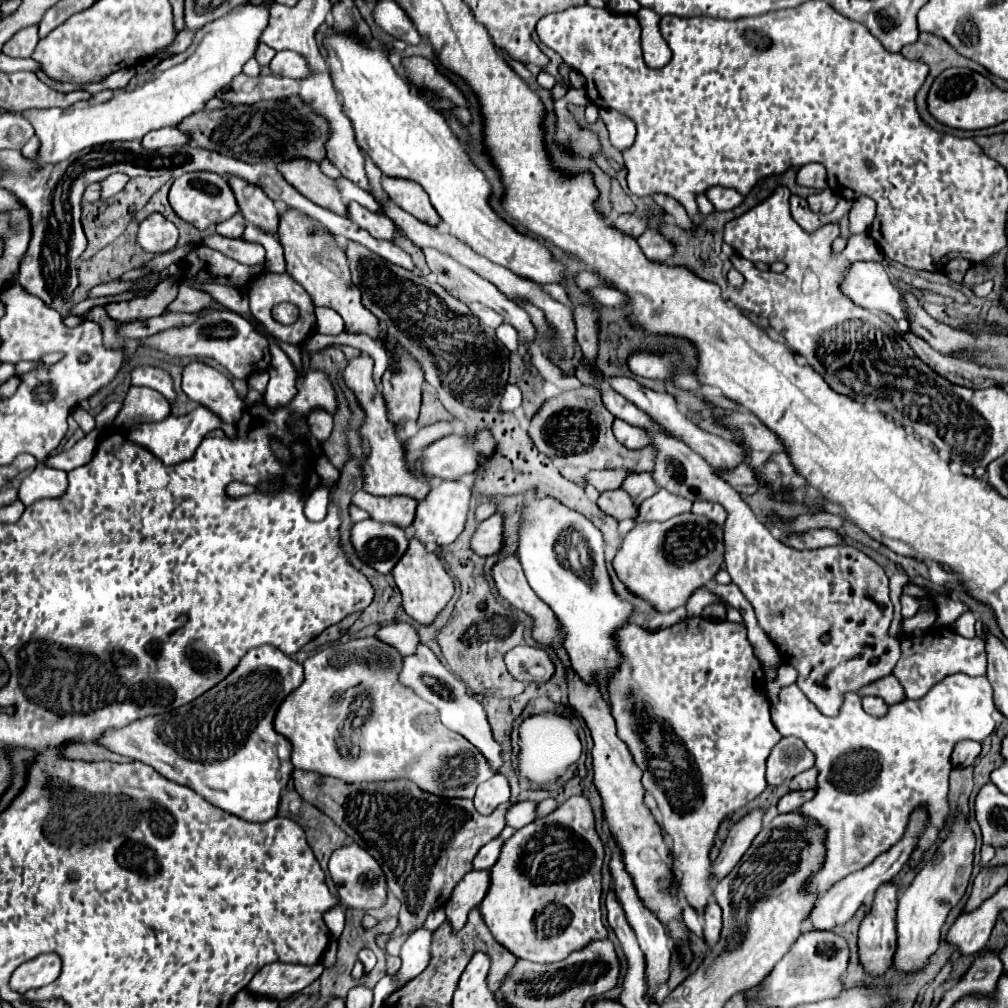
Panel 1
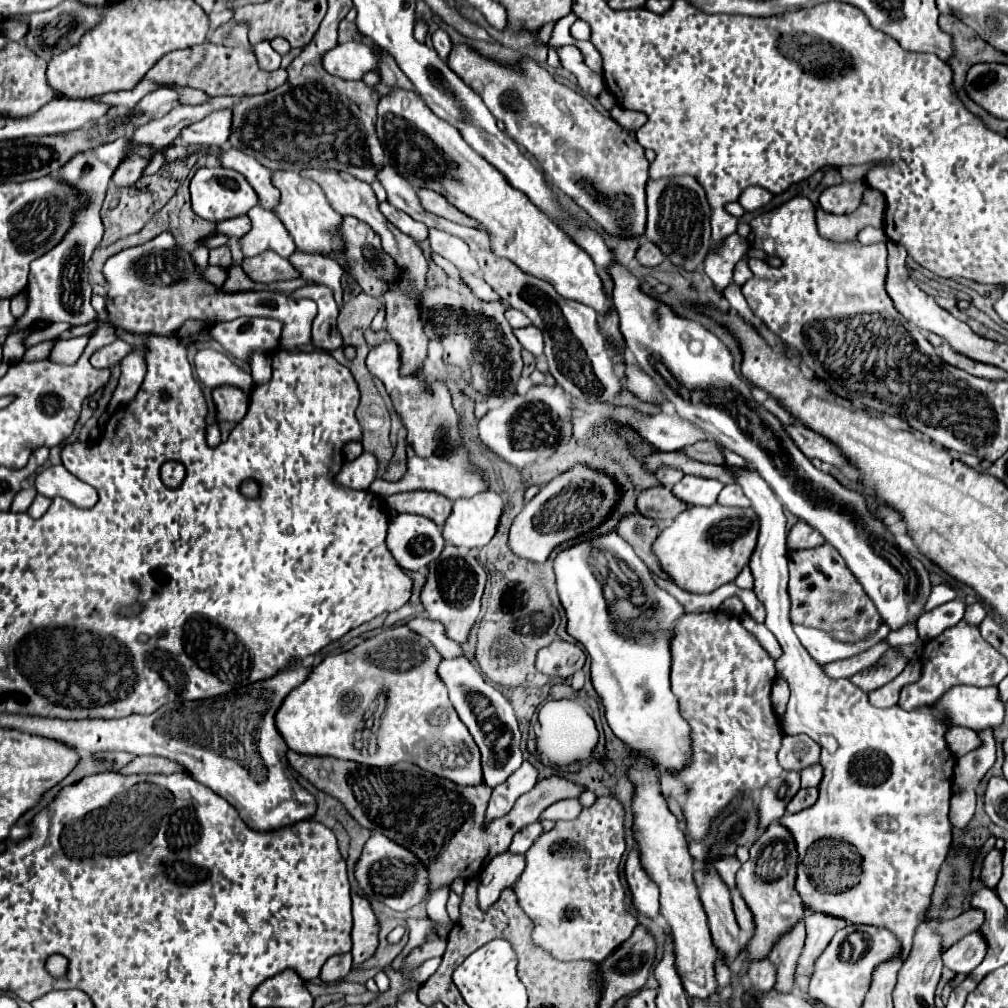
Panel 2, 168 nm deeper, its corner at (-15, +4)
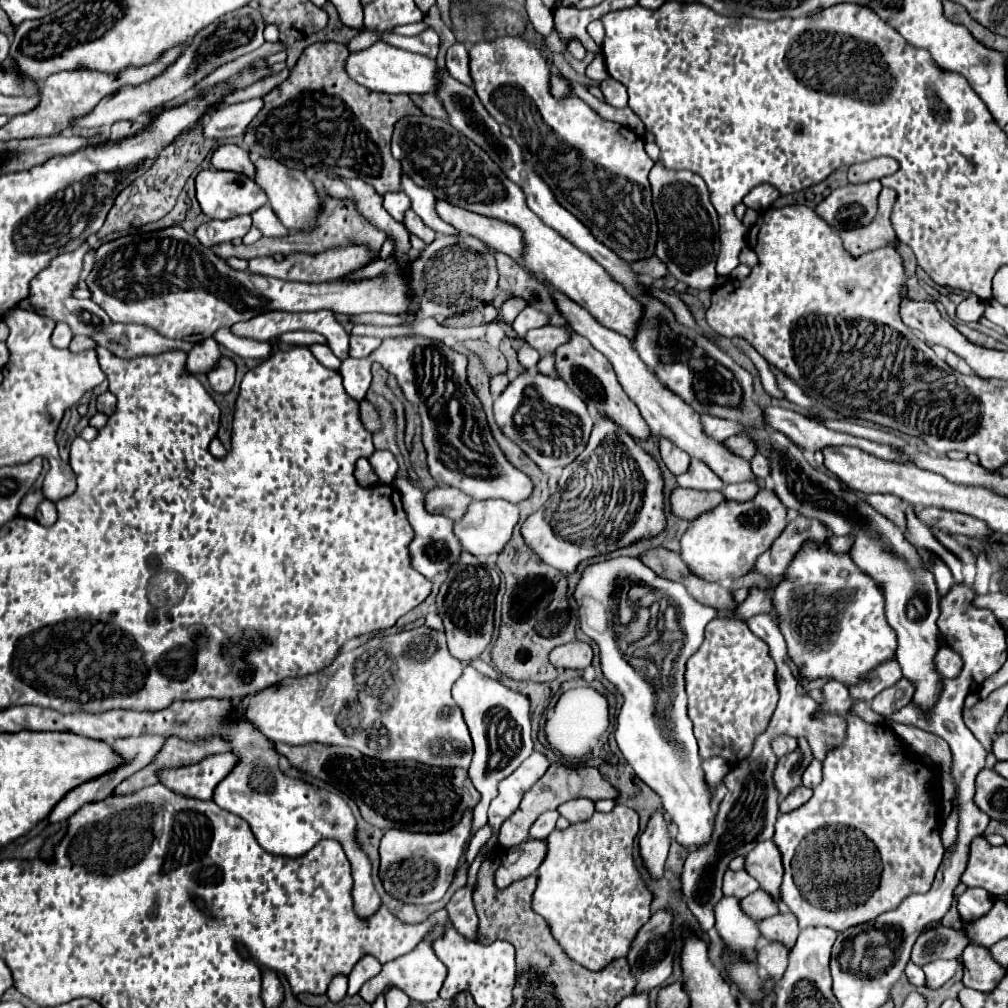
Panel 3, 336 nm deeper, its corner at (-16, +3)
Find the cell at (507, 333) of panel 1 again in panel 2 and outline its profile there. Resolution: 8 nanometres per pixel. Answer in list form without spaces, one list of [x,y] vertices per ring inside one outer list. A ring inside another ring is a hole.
[[[527,326],[527,328],[517,328],[513,332],[525,350],[529,350],[535,356],[539,356],[543,352],[543,336],[541,336],[539,328]]]

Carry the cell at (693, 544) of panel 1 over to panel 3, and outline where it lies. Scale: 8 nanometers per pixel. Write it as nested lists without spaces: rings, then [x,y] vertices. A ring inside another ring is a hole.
[[[760,489],[752,501],[724,501],[694,519],[680,541],[680,559],[704,581],[734,581],[754,569],[758,555],[772,545],[786,525],[786,507],[778,501],[776,493],[772,489]]]

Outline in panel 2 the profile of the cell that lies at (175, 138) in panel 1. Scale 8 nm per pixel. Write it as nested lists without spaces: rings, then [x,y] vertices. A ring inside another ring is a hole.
[[[231,110],[211,112],[205,120],[199,120],[183,132],[179,132],[181,144],[199,144],[199,146],[225,146],[231,130]]]

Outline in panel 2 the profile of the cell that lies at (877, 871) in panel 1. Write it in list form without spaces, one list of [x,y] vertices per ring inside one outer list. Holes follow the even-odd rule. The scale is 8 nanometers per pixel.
[[[811,912],[807,916],[807,920],[805,920],[807,940],[805,940],[805,948],[803,948],[803,954],[799,958],[799,966],[797,966],[797,972],[795,972],[795,978],[797,978],[801,992],[807,990],[807,982],[809,982],[813,962],[825,950],[825,946],[833,938],[833,934],[839,928],[843,928],[845,924],[847,924],[845,920],[839,920],[837,916],[827,916],[823,912]]]

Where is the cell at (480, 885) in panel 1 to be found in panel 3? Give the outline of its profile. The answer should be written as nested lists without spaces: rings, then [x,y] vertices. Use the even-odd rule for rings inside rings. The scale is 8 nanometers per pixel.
[[[528,839],[506,849],[506,855],[496,871],[496,887],[502,889],[514,881],[532,875],[542,865],[546,851],[546,839]]]

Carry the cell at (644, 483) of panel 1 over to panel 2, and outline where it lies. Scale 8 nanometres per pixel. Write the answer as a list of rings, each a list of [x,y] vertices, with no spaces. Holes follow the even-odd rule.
[[[661,468],[661,470],[655,472],[655,478],[661,482],[661,486],[673,488],[673,486],[683,478],[683,472],[673,470],[673,468]]]

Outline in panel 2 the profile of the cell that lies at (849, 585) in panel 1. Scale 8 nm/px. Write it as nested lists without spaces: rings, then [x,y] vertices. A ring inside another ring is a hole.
[[[823,544],[809,550],[789,550],[789,598],[791,598],[791,622],[807,628],[817,628],[831,634],[839,642],[861,642],[871,638],[883,618],[879,616],[871,598],[859,588],[851,570],[843,564],[841,554]]]

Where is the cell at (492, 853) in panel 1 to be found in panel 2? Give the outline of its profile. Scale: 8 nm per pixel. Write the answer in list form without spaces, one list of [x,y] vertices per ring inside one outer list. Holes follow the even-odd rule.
[[[533,822],[529,826],[525,826],[523,830],[519,830],[515,836],[513,836],[513,842],[511,842],[511,852],[515,854],[525,854],[529,850],[529,846],[535,842],[535,838],[541,834],[541,826],[539,822]]]

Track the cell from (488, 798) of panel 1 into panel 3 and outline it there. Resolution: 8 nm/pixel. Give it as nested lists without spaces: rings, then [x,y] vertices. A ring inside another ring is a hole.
[[[534,751],[526,761],[520,763],[520,767],[508,775],[500,787],[498,787],[498,797],[492,799],[490,803],[490,809],[488,809],[488,823],[492,825],[494,829],[494,835],[492,839],[482,847],[480,855],[474,859],[474,863],[470,865],[470,871],[468,871],[468,887],[474,889],[476,887],[476,877],[478,877],[478,867],[482,863],[482,853],[484,851],[490,851],[498,845],[498,829],[500,825],[518,809],[520,801],[522,801],[522,795],[546,773],[546,769],[550,767],[550,761],[546,759],[544,753],[538,753]]]

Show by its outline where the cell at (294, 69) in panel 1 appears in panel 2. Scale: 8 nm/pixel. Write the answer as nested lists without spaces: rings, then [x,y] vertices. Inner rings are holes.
[[[347,42],[325,52],[321,56],[321,66],[343,80],[361,80],[365,72],[377,70],[377,56],[363,42]]]

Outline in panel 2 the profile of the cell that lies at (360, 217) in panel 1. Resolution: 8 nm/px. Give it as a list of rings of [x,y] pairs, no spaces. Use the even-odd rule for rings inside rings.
[[[381,202],[381,204],[379,204],[379,210],[381,210],[381,214],[383,214],[391,224],[395,224],[403,234],[411,236],[415,242],[421,242],[421,240],[427,238],[429,230],[427,230],[425,224],[421,224],[421,222],[413,220],[411,216],[407,216],[405,212],[393,208],[389,202]]]

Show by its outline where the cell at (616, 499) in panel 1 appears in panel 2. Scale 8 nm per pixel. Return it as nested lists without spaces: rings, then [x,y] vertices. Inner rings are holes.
[[[663,486],[645,488],[637,494],[637,510],[645,518],[657,520],[657,522],[671,522],[679,512],[685,510],[685,504],[677,500],[671,490]]]

